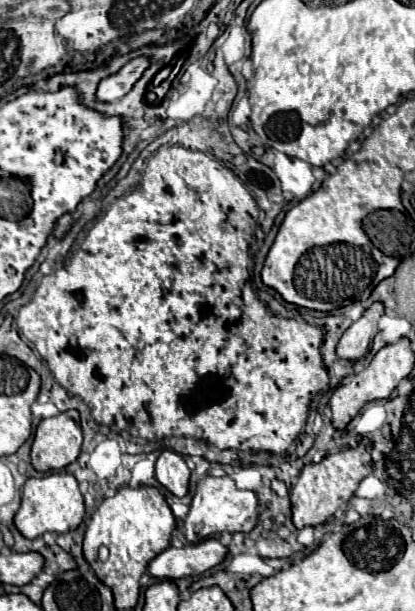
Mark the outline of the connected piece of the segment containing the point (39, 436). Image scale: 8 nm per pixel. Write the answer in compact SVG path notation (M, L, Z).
M59 413L43 419L35 431L31 463L37 471L59 471L73 463L81 451L81 425L69 415Z

